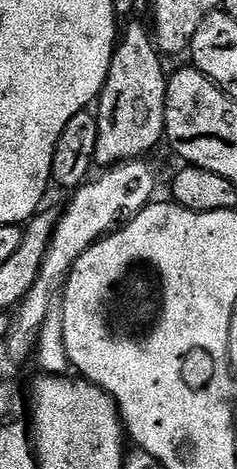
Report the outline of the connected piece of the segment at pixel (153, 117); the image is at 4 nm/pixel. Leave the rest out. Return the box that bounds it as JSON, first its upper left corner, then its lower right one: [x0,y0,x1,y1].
[95,23,169,169]

